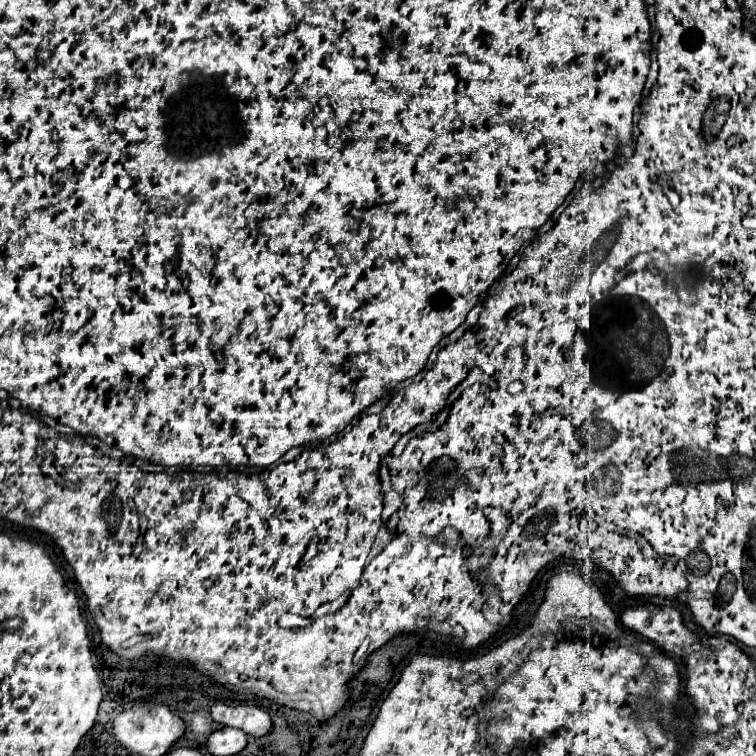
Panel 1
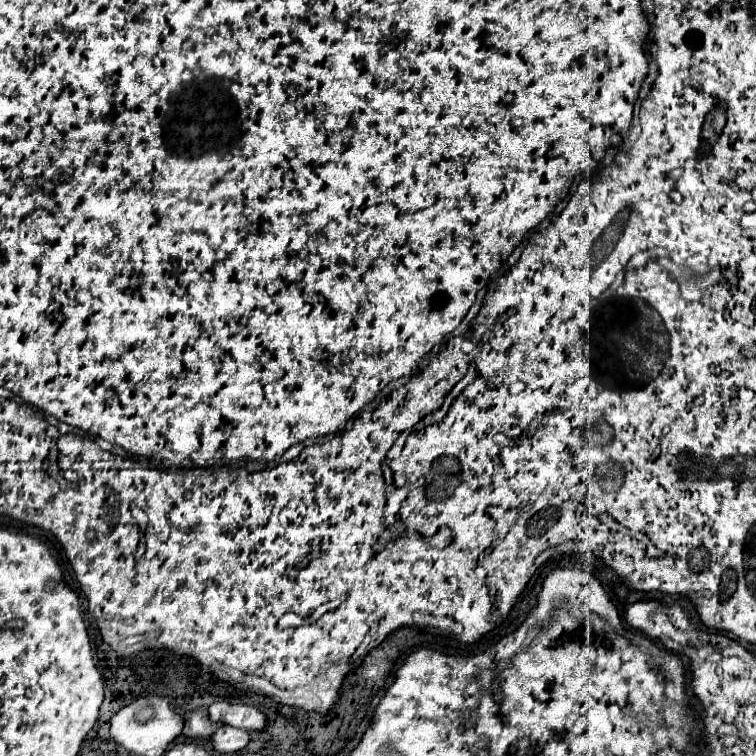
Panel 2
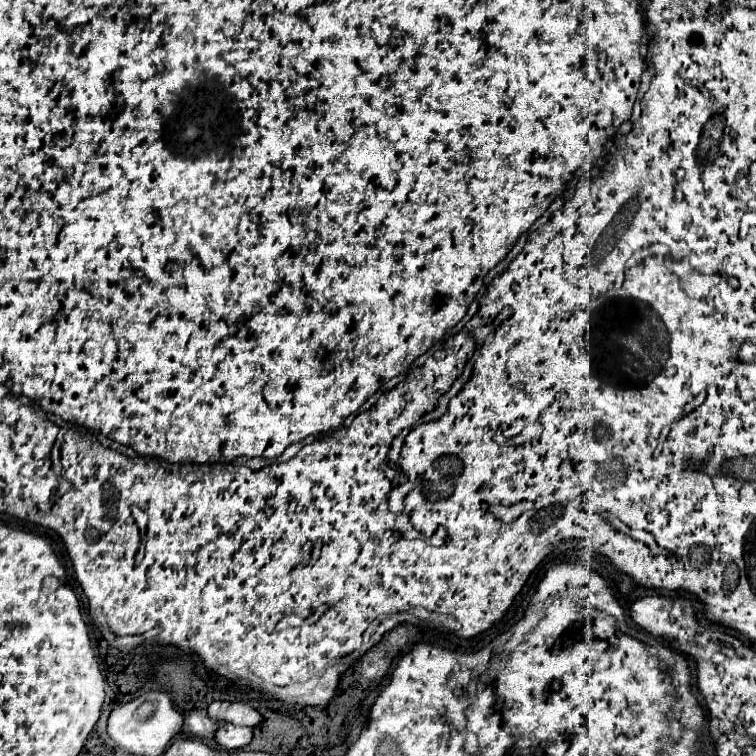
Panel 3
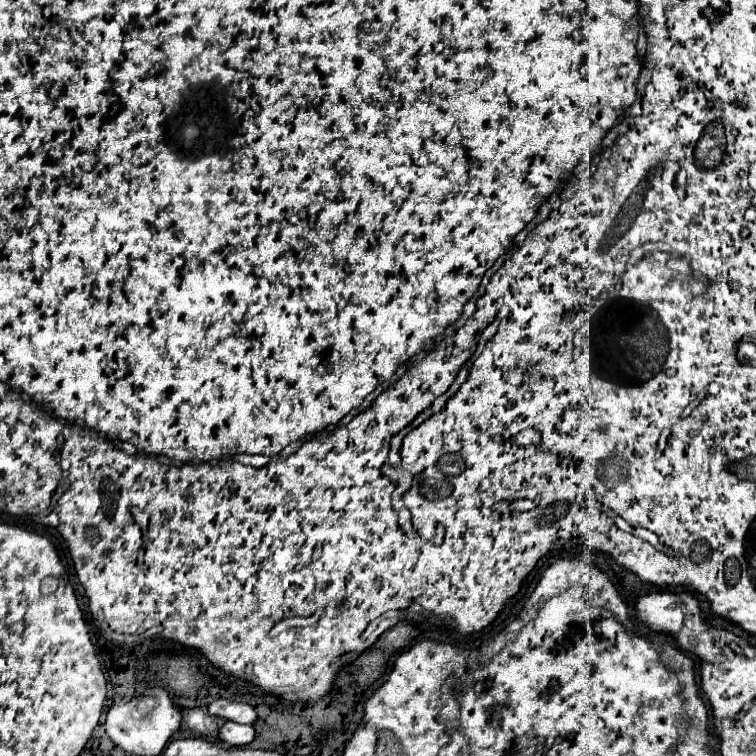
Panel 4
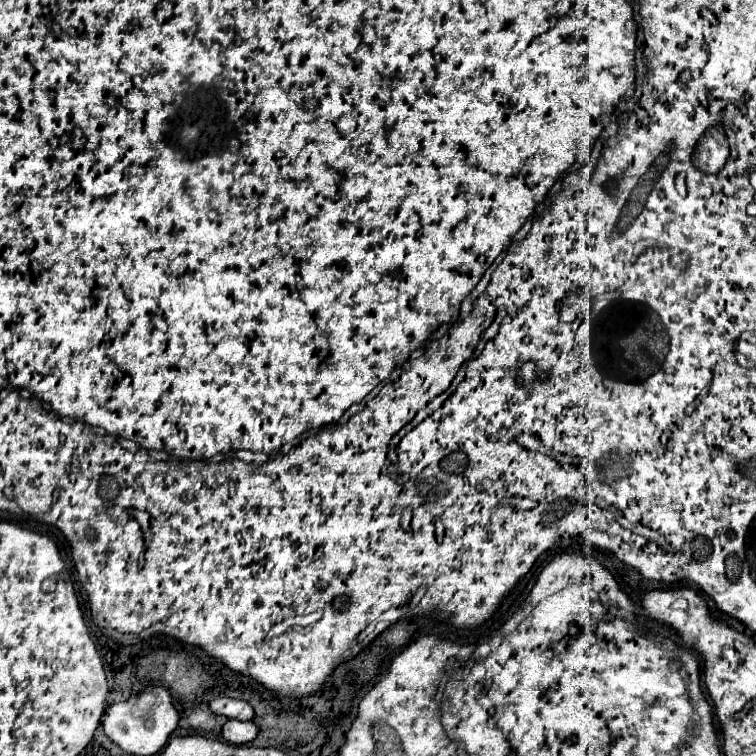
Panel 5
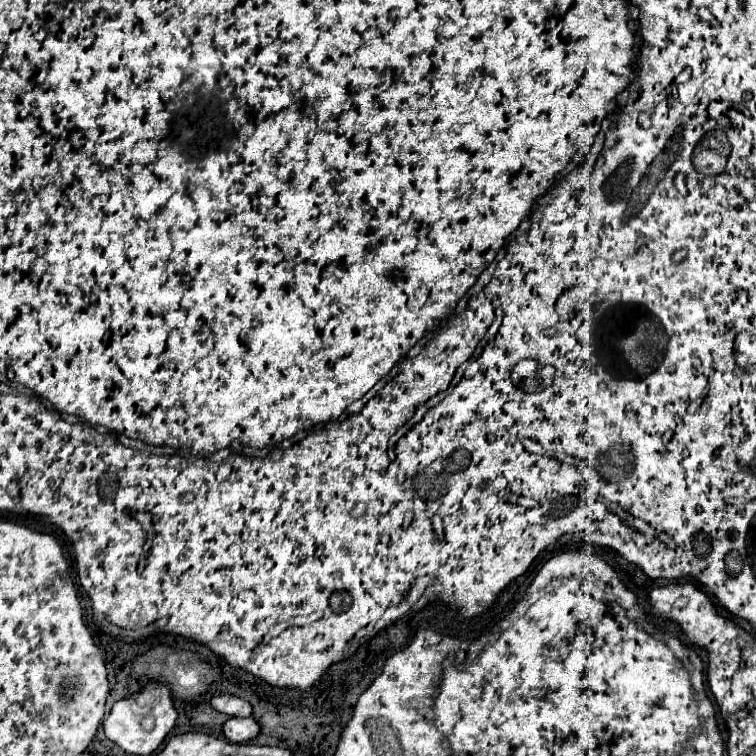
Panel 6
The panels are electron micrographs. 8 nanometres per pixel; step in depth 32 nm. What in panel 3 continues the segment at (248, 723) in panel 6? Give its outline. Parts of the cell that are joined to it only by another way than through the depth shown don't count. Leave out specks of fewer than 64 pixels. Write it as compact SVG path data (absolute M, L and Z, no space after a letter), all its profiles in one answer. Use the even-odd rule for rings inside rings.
M228 722L220 726L216 732L216 742L224 750L244 748L246 744L250 744L250 740L252 740L252 728L244 728L244 726L228 724Z

